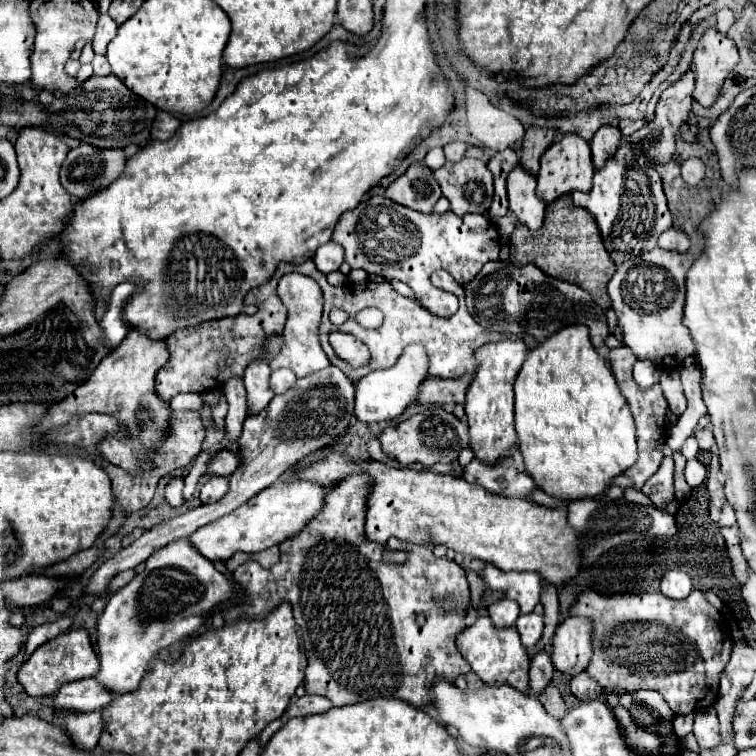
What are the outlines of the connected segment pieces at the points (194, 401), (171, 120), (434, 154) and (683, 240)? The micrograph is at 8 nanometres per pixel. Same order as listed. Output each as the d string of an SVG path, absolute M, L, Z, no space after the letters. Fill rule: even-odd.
M179 393L169 403L173 409L189 409L189 411L197 411L197 413L205 407L203 397L197 393Z
M157 111L157 117L155 117L153 129L151 129L151 139L167 141L177 129L179 129L179 119L175 119L171 113Z
M431 149L429 153L427 153L427 157L425 157L425 165L429 167L429 169L439 169L439 167L443 167L443 163L445 163L445 155L443 155L443 149Z
M671 227L669 231L665 231L661 237L659 237L659 247L663 249L669 249L669 251L679 251L679 253L687 253L691 243L687 239L687 235L675 227Z

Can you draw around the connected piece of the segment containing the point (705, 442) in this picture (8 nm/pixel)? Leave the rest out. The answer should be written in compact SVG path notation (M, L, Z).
M703 429L703 431L695 431L693 433L701 445L703 451L711 451L713 445L715 445L715 439L713 439L713 431L711 429Z

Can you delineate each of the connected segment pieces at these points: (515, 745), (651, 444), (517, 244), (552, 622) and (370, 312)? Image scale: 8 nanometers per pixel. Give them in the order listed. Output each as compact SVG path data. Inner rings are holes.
M439 681L433 687L435 691L435 709L443 717L443 721L459 731L459 735L473 747L515 755L525 739L531 737L551 737L563 749L567 749L567 733L561 727L561 721L551 717L537 697L531 693L515 691L513 687L485 687L477 691L461 691L459 687Z
M617 347L617 349L611 349L609 355L607 355L609 363L611 363L611 369L613 369L613 375L617 379L617 385L621 389L621 395L625 397L625 401L629 403L631 407L631 413L633 413L633 419L635 419L635 427L637 427L637 447L639 447L639 459L633 467L629 467L625 471L627 477L631 477L635 481L635 489L641 489L641 485L657 473L659 465L661 465L661 459L663 459L663 453L661 453L661 447L665 445L665 437L667 437L667 421L665 421L665 413L667 413L667 401L663 397L663 389L661 385L653 385L649 389L641 389L639 385L635 385L633 381L633 375L631 375L631 367L635 363L635 355L631 355L631 349L629 347Z
M563 195L555 201L553 207L547 205L545 217L547 219L539 231L527 231L527 227L517 223L509 239L511 263L517 267L531 263L539 267L545 275L583 287L603 309L611 309L611 303L607 299L607 283L617 267L603 247L599 229L595 227L595 219L591 217L591 213L575 207L571 203L571 195Z
M543 581L543 591L541 591L541 603L545 607L545 631L543 637L539 639L539 643L533 647L531 655L535 655L537 651L547 649L547 645L553 639L555 627L559 625L559 599L557 599L557 589L555 585L549 585L547 581Z
M374 308L364 309L359 313L359 324L365 328L378 328L380 327L382 320L382 312Z

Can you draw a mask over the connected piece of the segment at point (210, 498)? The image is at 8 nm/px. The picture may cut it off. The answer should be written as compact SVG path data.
M213 477L211 481L203 483L201 485L201 495L199 495L201 503L215 503L215 501L219 501L225 495L225 491L227 491L227 483L229 483L227 477Z

